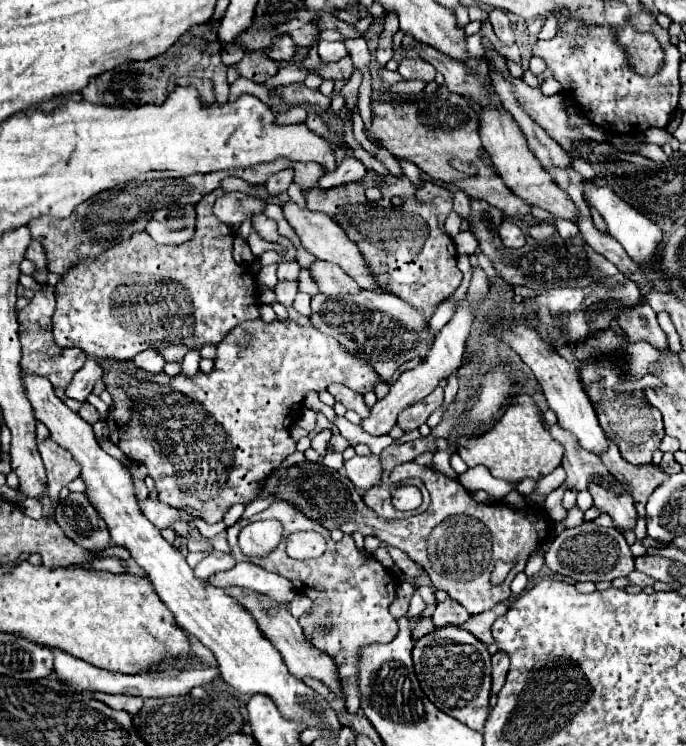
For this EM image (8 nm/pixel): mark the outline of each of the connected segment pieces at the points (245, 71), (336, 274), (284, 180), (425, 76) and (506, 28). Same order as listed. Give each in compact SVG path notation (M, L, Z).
M250 50L246 52L246 56L240 60L238 64L238 70L240 70L240 76L248 78L248 80L254 80L254 82L264 82L268 80L270 76L274 76L280 66L270 60L264 52L260 50Z
M316 260L308 270L310 270L310 276L316 282L318 290L322 294L326 294L328 298L336 298L336 296L342 296L342 294L358 294L360 292L360 286L356 284L356 280L346 276L342 272L342 268L336 266L336 264Z
M280 170L278 174L270 176L266 182L268 194L280 194L282 190L288 190L292 178L294 178L294 170Z
M422 58L402 60L400 66L398 66L398 72L406 80L422 80L422 82L432 82L434 76L436 76L436 68L432 64L428 64L426 60L422 60Z
M490 10L490 24L498 36L498 40L504 44L504 46L512 46L514 44L514 34L512 34L512 28L510 28L510 20L506 16L504 10Z

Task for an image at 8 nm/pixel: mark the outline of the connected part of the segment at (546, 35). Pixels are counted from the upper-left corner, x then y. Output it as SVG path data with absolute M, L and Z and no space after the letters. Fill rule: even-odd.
M553 13L551 16L546 18L544 26L542 27L538 35L538 39L550 40L555 36L557 32L557 25L558 25L557 17L558 17L558 14Z

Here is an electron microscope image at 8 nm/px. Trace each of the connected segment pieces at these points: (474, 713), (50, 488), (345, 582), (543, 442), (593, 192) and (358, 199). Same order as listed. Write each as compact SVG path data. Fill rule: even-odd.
M444 626L434 632L414 640L412 660L416 676L420 678L424 694L432 700L436 708L448 716L464 722L472 730L482 730L486 716L490 712L490 688L492 688L492 664L490 664L488 646L468 630L460 626Z
M54 440L38 442L38 452L40 452L40 456L44 460L44 466L46 466L46 476L48 476L46 494L51 500L51 509L54 512L59 504L60 488L66 486L70 480L80 476L80 466Z
M274 502L270 508L256 514L256 520L266 520L266 518L276 518L284 524L284 538L278 544L278 548L272 550L266 558L250 558L250 562L270 572L276 572L284 578L290 578L296 590L298 590L298 584L302 584L300 590L314 600L312 610L300 618L300 626L306 638L316 648L332 656L332 660L336 662L340 680L344 682L344 688L346 688L346 708L348 712L356 712L360 708L360 694L358 694L360 650L368 644L391 642L392 638L398 634L398 624L388 612L388 606L396 596L398 582L392 574L388 574L390 570L386 570L378 560L364 558L356 550L352 536L344 536L340 542L332 542L330 532L326 528L302 516L302 512L292 508L288 502ZM298 530L314 530L326 536L326 542L328 542L326 552L314 560L290 558L286 554L286 538L288 534Z
M520 394L512 400L504 416L478 438L458 438L458 454L472 468L484 464L494 478L506 482L522 482L524 478L542 478L560 466L564 448L550 440L550 432L542 424L542 414L532 396Z
M584 180L584 198L602 214L604 222L608 224L608 234L612 234L624 246L634 262L646 264L648 260L652 260L652 256L656 254L656 246L662 240L662 230L650 218L642 216L630 204L620 200L620 196L616 196L608 186L596 186L594 180Z
M368 170L362 180L352 184L328 190L320 190L320 186L314 186L306 190L304 198L308 210L328 214L336 224L340 224L340 228L346 230L352 242L360 248L368 268L372 268L372 276L376 276L376 282L382 284L384 290L396 294L412 308L422 312L426 320L430 320L436 306L460 286L462 272L456 268L454 242L438 224L434 208L426 202L450 200L450 192L442 184L434 180L422 180L422 186L414 188L414 184L406 176L378 176L374 170ZM368 186L378 186L384 198L380 202L370 202L364 196L364 190ZM394 196L402 196L404 204L394 206L390 202Z

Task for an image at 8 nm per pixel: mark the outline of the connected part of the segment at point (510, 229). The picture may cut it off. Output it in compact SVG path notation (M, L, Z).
M506 220L506 222L500 226L498 234L500 234L504 246L508 246L508 248L520 248L520 246L526 244L526 238L524 238L522 230L520 230L516 224L512 224L510 220Z

